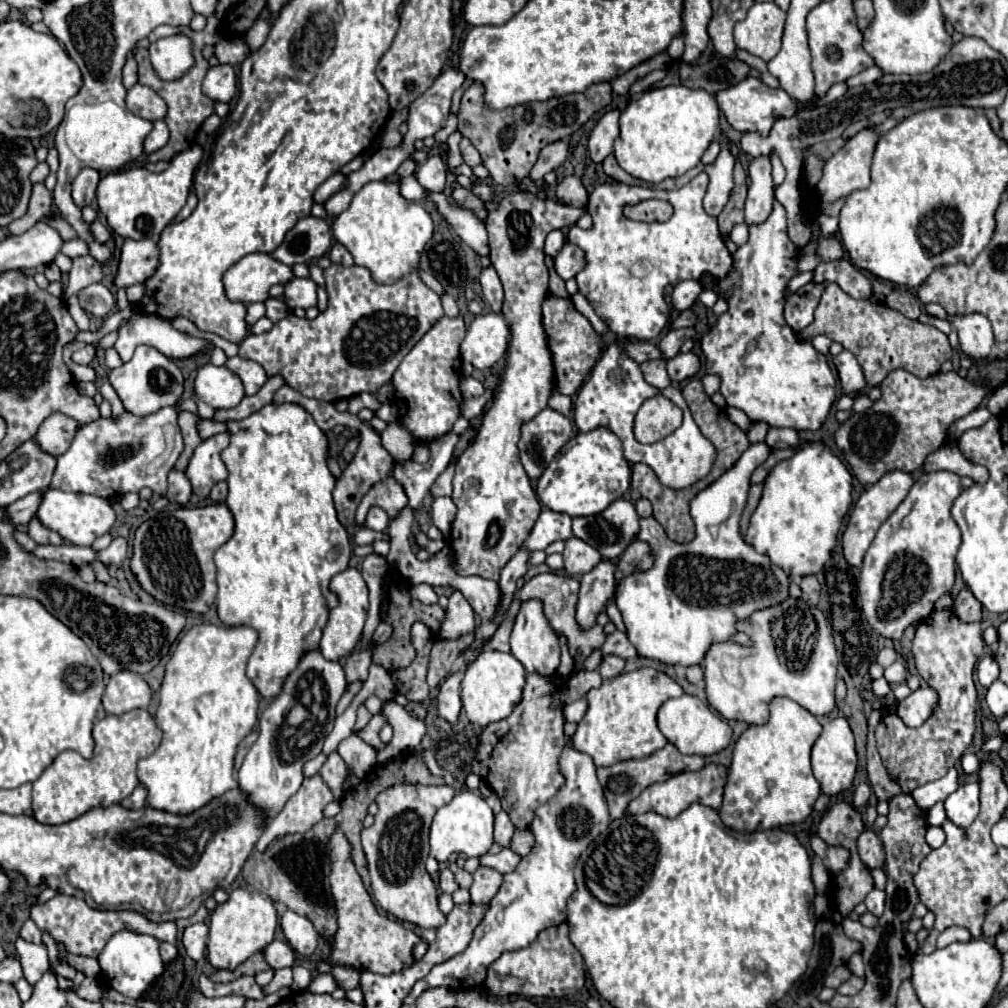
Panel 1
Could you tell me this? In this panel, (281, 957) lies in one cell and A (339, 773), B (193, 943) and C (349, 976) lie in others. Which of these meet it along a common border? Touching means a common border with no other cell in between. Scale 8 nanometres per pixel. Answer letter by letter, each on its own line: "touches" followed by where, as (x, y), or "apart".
A: apart
B: apart
C: apart

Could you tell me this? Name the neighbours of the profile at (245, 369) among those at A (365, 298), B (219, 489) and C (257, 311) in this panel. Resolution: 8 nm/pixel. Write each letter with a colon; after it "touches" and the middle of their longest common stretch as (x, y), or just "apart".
A: touches (255, 362)
B: apart
C: apart

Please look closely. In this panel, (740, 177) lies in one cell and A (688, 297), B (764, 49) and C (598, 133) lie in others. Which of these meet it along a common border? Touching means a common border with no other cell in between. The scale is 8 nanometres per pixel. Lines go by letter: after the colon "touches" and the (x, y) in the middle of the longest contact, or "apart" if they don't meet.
A: apart
B: apart
C: apart

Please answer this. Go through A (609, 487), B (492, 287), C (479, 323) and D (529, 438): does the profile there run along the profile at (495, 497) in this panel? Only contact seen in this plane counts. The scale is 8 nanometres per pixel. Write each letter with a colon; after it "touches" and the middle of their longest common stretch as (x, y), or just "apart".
A: touches (537, 497)
B: touches (501, 284)
C: touches (509, 334)
D: touches (518, 440)

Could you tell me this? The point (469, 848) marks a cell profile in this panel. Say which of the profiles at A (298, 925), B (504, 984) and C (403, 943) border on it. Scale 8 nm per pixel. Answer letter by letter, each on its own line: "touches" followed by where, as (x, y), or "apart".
A: apart
B: apart
C: apart

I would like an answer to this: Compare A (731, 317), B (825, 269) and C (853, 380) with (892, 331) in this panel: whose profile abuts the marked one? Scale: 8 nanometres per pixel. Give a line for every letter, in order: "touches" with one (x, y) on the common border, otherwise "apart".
A: touches (804, 337)
B: touches (845, 291)
C: touches (859, 365)

